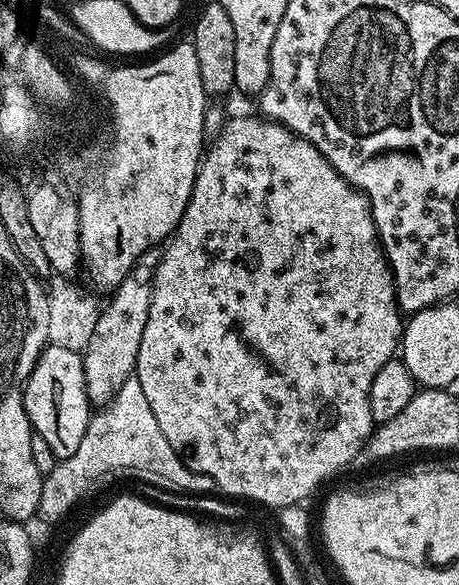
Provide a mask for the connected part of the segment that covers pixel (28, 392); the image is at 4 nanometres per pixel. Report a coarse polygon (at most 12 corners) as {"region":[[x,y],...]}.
{"region":[[45,345],[24,410],[56,458],[90,416],[83,356]]}

